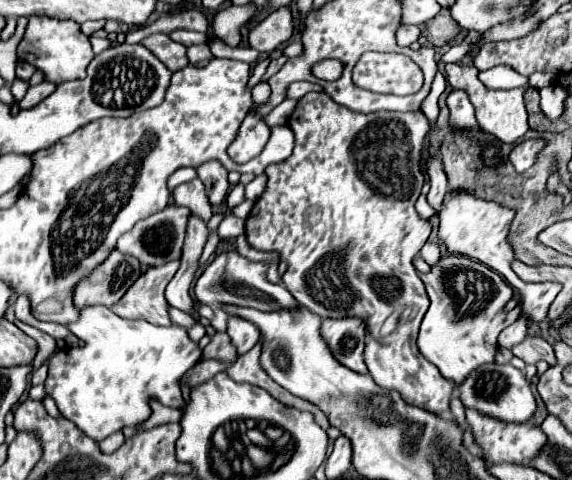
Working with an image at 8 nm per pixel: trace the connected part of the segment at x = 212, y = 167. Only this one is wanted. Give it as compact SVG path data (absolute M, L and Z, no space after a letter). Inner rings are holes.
M208 161L198 167L198 179L206 187L206 195L212 205L220 205L230 189L228 183L228 171L220 161Z

